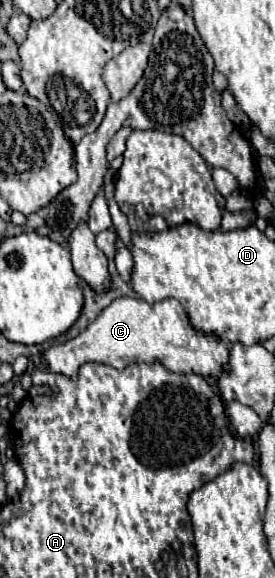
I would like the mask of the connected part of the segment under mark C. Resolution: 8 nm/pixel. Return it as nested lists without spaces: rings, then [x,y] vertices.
[[[119,297],[115,299],[107,309],[103,309],[95,321],[87,325],[85,331],[81,331],[77,337],[65,341],[65,343],[53,343],[45,353],[43,361],[49,371],[63,373],[69,377],[75,377],[79,365],[87,361],[95,363],[105,363],[115,369],[123,369],[131,363],[153,363],[153,361],[163,361],[163,365],[175,373],[199,373],[205,377],[217,377],[221,369],[227,367],[227,343],[223,343],[219,337],[203,337],[199,335],[187,321],[179,301],[175,299],[165,299],[159,303],[147,303],[143,299],[133,299],[133,297]]]

